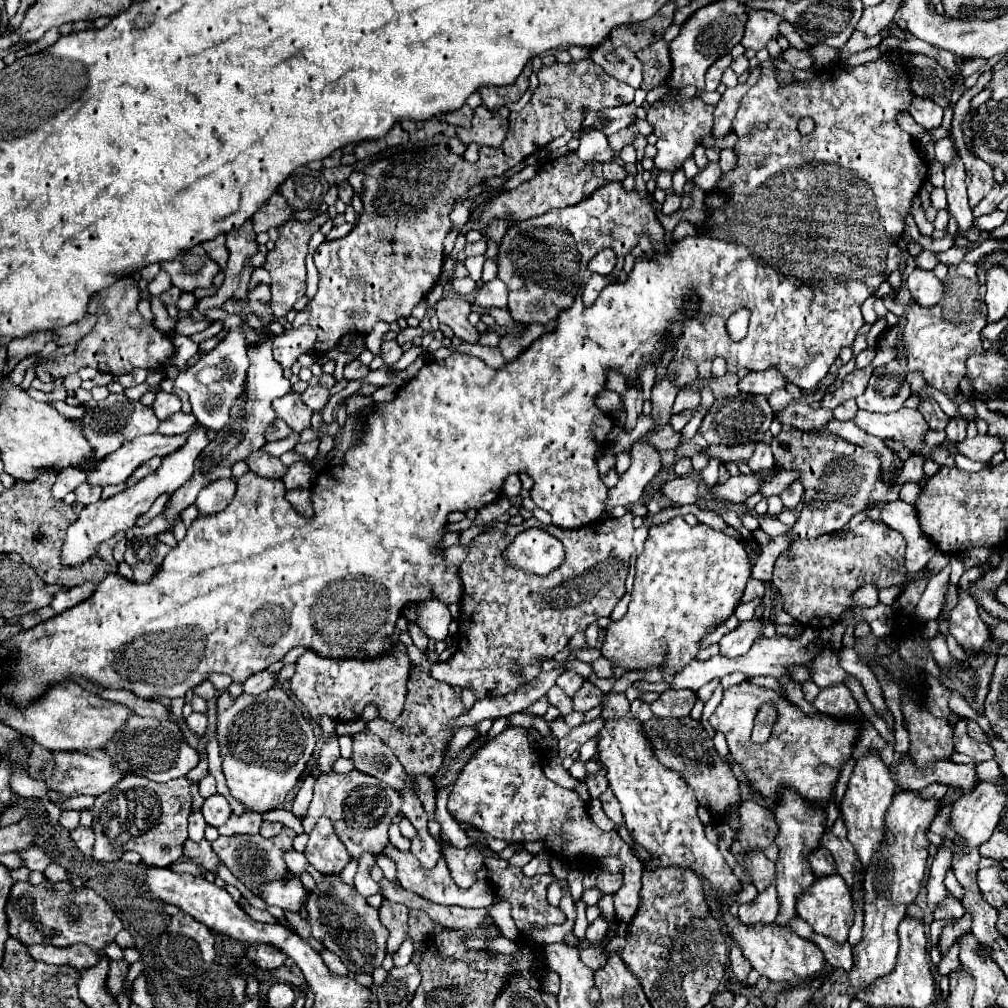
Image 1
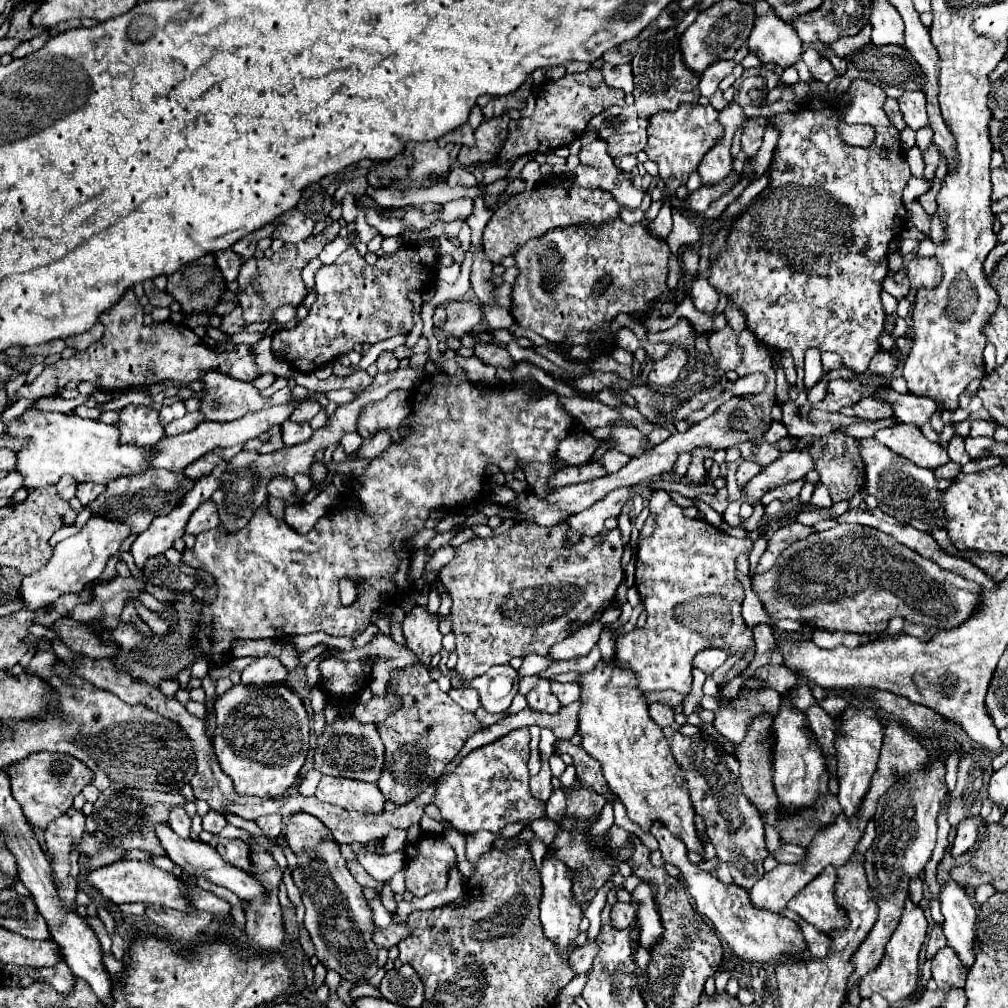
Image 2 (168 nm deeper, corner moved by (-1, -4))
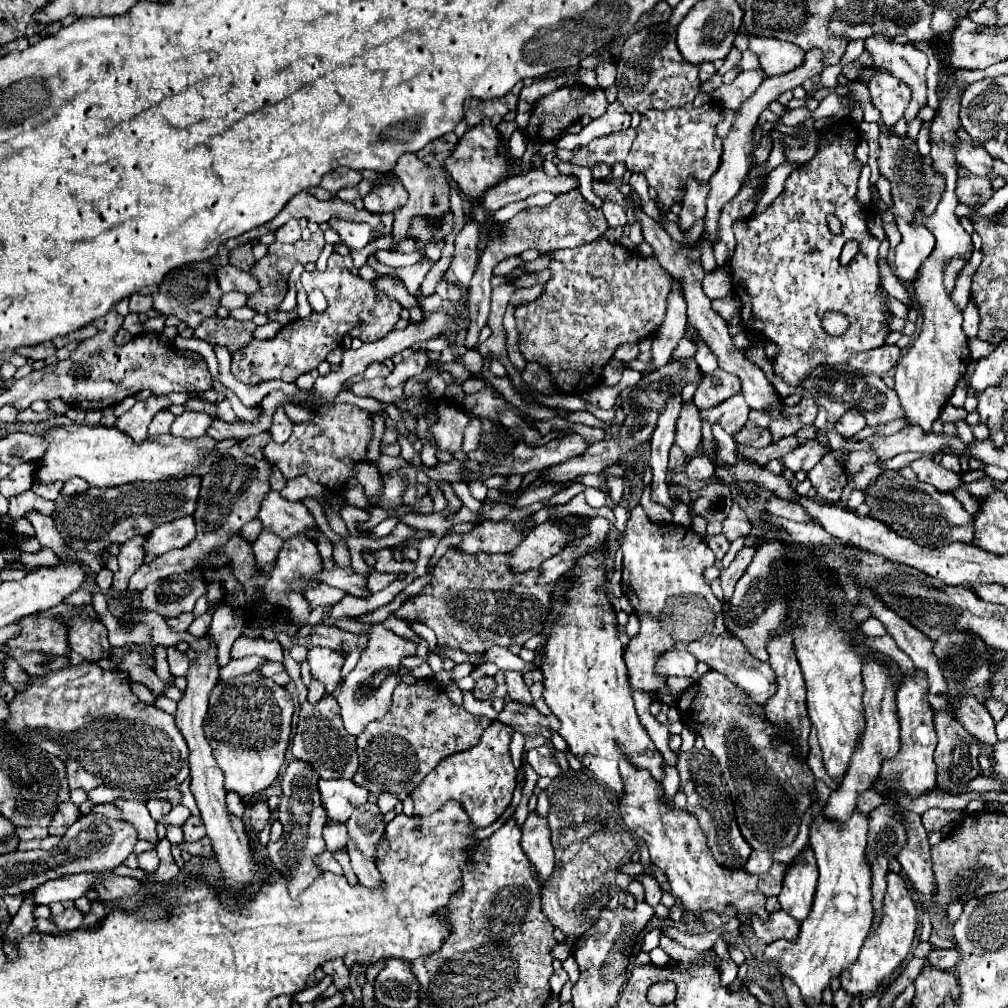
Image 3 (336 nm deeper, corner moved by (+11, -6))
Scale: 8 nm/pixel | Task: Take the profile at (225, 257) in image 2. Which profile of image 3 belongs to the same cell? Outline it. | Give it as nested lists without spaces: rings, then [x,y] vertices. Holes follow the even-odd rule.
[[[232,265],[218,267],[216,275],[218,275],[218,285],[220,285],[220,289],[224,293],[242,291],[242,293],[252,295],[252,293],[256,293],[260,289],[260,283],[258,283],[258,279],[254,275],[244,273],[244,271],[240,271],[240,269],[232,267]]]

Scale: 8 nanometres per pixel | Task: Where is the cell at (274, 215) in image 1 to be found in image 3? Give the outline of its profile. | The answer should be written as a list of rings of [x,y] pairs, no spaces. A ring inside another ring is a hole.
[[[296,219],[288,221],[286,225],[282,225],[274,235],[276,235],[276,241],[280,243],[296,243],[300,239],[300,223]]]

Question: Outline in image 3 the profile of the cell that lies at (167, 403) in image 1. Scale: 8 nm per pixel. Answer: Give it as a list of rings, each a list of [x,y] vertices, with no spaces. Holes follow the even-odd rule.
[[[170,411],[158,413],[150,423],[150,437],[158,437],[158,435],[164,435],[164,433],[170,433],[170,425],[174,423],[174,419],[176,417]]]

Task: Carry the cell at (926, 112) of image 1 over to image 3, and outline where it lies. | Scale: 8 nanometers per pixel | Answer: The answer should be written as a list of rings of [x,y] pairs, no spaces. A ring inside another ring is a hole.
[[[876,67],[874,75],[866,79],[864,85],[868,87],[870,101],[880,111],[884,125],[894,127],[908,107],[908,87],[884,67]]]

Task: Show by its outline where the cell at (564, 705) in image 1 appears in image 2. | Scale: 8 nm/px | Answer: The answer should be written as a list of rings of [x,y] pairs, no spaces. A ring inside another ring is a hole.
[[[540,679],[540,683],[526,695],[526,699],[528,699],[528,707],[534,709],[534,711],[542,711],[542,713],[560,711],[560,701],[550,691],[550,681],[548,679]]]

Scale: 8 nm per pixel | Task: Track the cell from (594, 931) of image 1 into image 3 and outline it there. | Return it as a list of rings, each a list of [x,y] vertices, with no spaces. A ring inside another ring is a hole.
[[[558,969],[558,971],[554,971],[554,975],[550,977],[550,989],[552,989],[552,993],[554,995],[558,995],[560,993],[560,989],[562,989],[562,985],[568,981],[568,973],[564,971],[564,969]]]

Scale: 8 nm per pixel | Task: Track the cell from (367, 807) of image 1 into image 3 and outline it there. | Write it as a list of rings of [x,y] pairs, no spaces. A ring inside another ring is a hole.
[[[322,779],[318,787],[322,795],[322,805],[328,813],[328,821],[332,823],[346,823],[352,811],[368,801],[368,789],[356,785],[350,779]]]

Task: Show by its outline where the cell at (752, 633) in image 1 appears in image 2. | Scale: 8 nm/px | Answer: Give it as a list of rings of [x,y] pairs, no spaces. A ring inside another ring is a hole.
[[[712,647],[712,649],[704,649],[700,651],[700,655],[696,655],[694,659],[694,667],[702,669],[706,675],[712,675],[714,669],[718,669],[720,665],[724,665],[724,661],[728,659],[730,655],[718,647]]]

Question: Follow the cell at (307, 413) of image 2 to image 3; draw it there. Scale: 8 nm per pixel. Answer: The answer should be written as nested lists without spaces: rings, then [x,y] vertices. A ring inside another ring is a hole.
[[[276,409],[274,419],[272,419],[272,427],[270,427],[272,441],[284,443],[284,441],[288,441],[290,433],[292,433],[292,421],[286,417],[286,413],[282,409]]]

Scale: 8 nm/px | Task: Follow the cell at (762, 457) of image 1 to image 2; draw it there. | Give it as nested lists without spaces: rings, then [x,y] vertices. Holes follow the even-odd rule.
[[[742,461],[740,467],[738,467],[738,473],[736,473],[736,479],[738,479],[738,487],[742,487],[752,475],[756,475],[762,467],[756,465],[756,463],[750,463],[750,461]]]

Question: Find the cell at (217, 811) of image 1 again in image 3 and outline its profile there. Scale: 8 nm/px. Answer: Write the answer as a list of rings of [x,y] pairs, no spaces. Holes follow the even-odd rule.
[[[188,817],[186,823],[182,825],[182,831],[184,831],[184,841],[186,843],[192,843],[192,841],[200,841],[204,835],[206,835],[206,829],[204,829],[204,823],[200,817]]]

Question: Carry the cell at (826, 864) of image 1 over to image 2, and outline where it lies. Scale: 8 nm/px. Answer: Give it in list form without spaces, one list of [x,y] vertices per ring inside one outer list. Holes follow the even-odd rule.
[[[782,843],[782,847],[776,851],[776,859],[780,863],[800,863],[806,857],[806,847],[792,845],[792,843]]]

